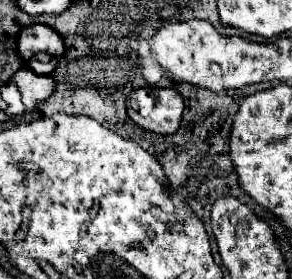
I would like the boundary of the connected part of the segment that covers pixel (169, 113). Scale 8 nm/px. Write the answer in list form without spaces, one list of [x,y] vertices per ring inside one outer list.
[[[140,88],[126,100],[126,114],[140,128],[172,134],[180,126],[184,102],[174,88]]]

